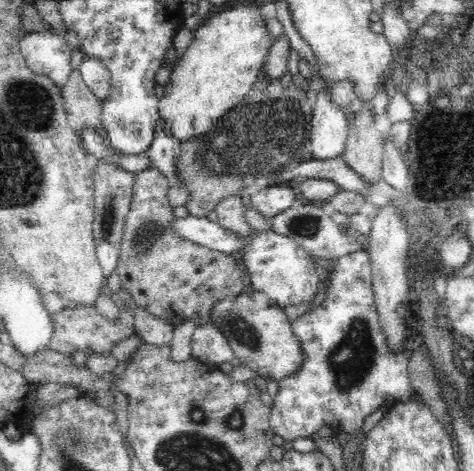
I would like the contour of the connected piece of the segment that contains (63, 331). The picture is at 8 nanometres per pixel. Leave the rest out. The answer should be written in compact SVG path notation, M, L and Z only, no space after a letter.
M113 270L113 275L108 280L108 293L116 299L119 306L119 313L115 318L109 318L104 313L100 313L91 305L77 305L75 310L69 310L65 306L65 310L51 313L52 320L52 336L49 337L48 344L45 345L49 350L55 350L55 353L65 354L65 356L73 355L75 350L85 350L91 348L95 354L111 354L113 346L131 338L135 332L135 319L133 310L127 305L124 305L121 298L118 296L119 290L122 290L120 277Z

